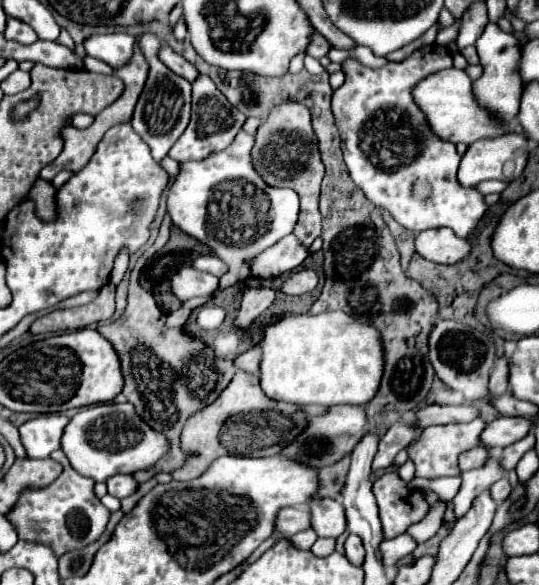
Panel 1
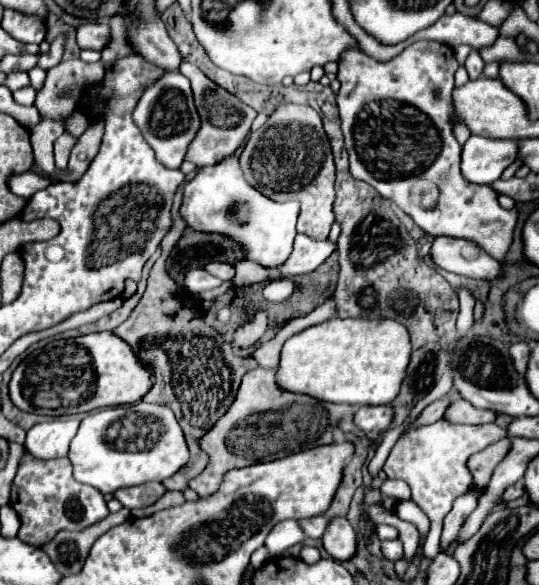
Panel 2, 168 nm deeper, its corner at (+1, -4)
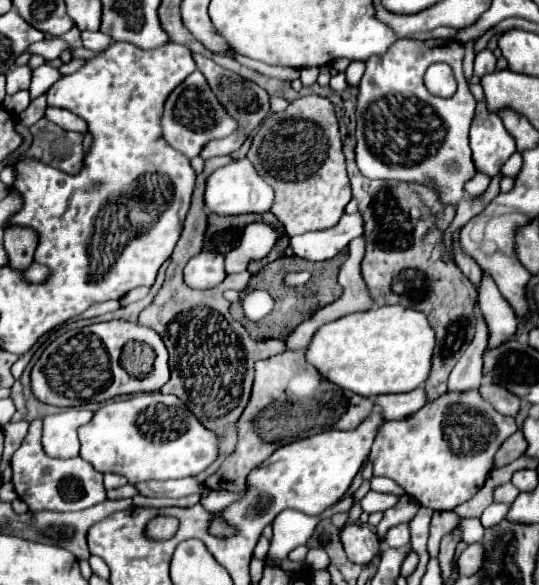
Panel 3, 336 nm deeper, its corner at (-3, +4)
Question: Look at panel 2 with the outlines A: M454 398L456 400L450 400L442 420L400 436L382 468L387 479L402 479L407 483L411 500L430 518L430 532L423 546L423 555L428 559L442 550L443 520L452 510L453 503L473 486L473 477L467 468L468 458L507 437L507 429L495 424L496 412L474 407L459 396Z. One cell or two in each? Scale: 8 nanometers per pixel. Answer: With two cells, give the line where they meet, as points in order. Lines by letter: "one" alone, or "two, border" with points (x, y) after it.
A: two, border (443, 419), (450, 422), (468, 424), (494, 423)

